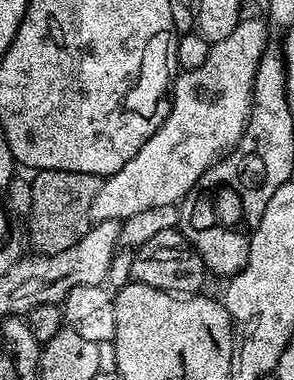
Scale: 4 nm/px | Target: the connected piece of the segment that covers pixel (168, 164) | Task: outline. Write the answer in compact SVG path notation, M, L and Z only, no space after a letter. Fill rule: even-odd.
M242 19L230 36L210 47L207 62L203 62L199 70L181 72L174 79L171 85L169 113L163 126L159 126L157 133L139 150L139 154L135 154L135 158L131 158L131 162L123 166L123 170L102 179L101 188L95 194L89 211L94 221L120 222L131 218L131 214L139 214L139 210L147 210L151 206L177 204L185 199L190 190L197 187L197 179L206 172L210 164L214 164L240 140L245 123L249 121L249 108L253 105L255 70L259 66L259 58L266 44L271 40L266 21L261 20Z

